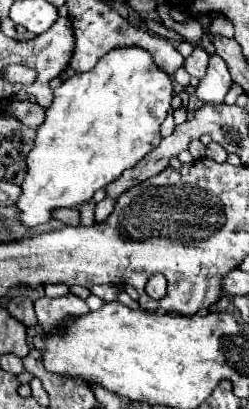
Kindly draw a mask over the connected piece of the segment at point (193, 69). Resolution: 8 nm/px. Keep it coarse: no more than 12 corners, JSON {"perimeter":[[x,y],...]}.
{"perimeter":[[194,47],[184,67],[194,79],[202,79],[208,53]]}

